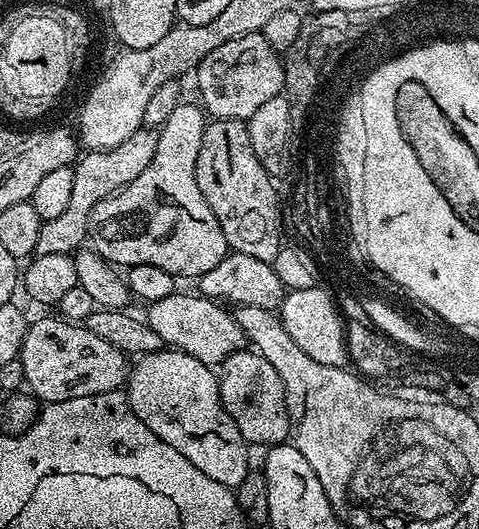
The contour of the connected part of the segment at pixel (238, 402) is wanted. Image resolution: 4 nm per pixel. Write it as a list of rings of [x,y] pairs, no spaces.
[[[254,350],[233,353],[224,360],[221,368],[227,371],[220,371],[217,376],[221,402],[229,418],[237,422],[237,430],[241,430],[248,445],[270,446],[284,443],[291,431],[291,419],[287,413],[285,386],[277,370],[273,370],[273,366],[269,366],[269,362],[265,362],[265,358]]]

